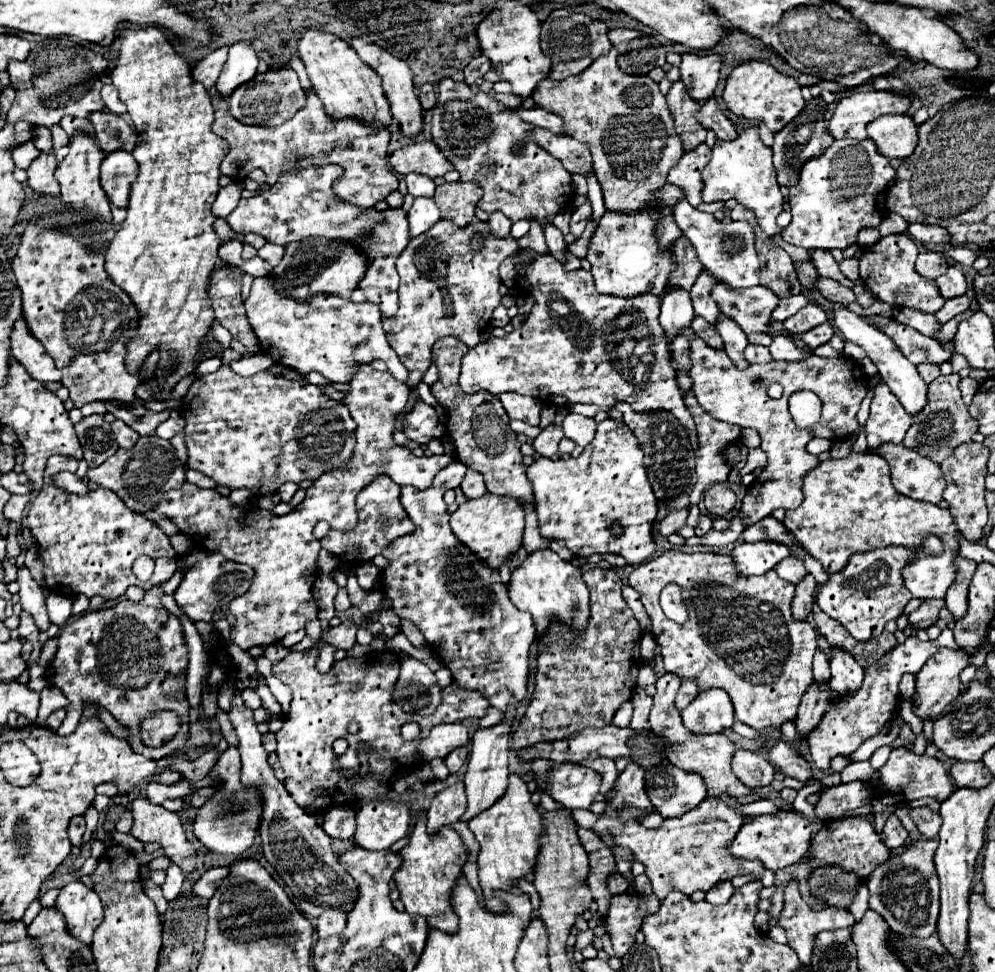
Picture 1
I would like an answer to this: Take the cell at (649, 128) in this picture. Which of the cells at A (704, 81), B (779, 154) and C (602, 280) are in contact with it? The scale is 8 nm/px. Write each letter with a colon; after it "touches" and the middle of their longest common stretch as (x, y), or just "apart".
A: apart
B: apart
C: touches (625, 211)

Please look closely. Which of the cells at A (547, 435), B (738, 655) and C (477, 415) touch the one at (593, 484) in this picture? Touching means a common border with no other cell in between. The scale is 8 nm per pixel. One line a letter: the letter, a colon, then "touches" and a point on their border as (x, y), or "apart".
A: touches (543, 457)
B: touches (646, 561)
C: touches (530, 484)

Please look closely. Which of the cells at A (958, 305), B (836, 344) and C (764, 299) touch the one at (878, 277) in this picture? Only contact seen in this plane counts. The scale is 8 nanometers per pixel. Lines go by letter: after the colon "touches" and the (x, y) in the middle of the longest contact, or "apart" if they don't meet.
A: touches (940, 307)
B: apart
C: apart

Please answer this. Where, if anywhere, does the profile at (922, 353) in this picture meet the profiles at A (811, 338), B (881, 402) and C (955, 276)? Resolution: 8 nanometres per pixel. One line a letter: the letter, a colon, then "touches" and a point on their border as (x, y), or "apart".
A: apart
B: apart
C: apart

